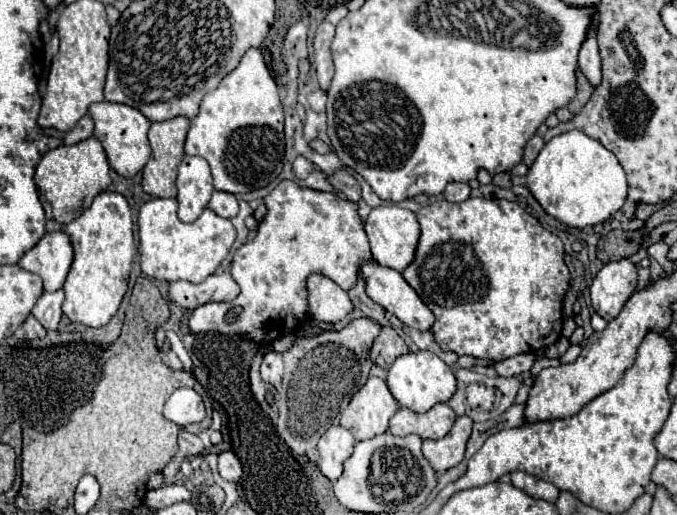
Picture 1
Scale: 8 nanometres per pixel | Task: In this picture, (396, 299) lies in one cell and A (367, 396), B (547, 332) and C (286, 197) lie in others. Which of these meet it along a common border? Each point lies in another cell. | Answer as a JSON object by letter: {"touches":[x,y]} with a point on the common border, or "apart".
{"A":"apart","B":{"touches":[420,299]},"C":{"touches":[361,265]}}

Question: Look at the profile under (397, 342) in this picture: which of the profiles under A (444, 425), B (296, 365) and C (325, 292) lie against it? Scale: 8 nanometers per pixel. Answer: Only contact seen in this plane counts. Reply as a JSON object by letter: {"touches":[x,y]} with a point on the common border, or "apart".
{"A":"apart","B":{"touches":[372,345]},"C":"apart"}

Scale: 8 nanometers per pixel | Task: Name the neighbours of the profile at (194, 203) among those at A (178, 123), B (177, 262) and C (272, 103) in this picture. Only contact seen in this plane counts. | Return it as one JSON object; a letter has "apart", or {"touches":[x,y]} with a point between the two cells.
{"A":{"touches":[177,175]},"B":{"touches":[180,218]},"C":{"touches":[208,165]}}

